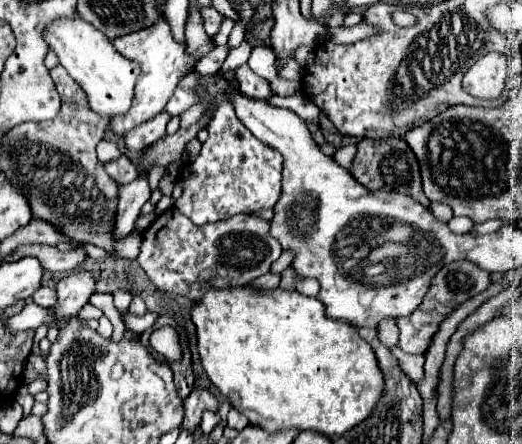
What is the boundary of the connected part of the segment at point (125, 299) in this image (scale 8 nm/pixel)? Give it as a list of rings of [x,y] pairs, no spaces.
[[[116,289],[112,295],[114,295],[114,305],[116,305],[116,309],[118,309],[120,313],[128,313],[128,305],[130,305],[132,301],[132,295],[130,295],[126,289]]]

